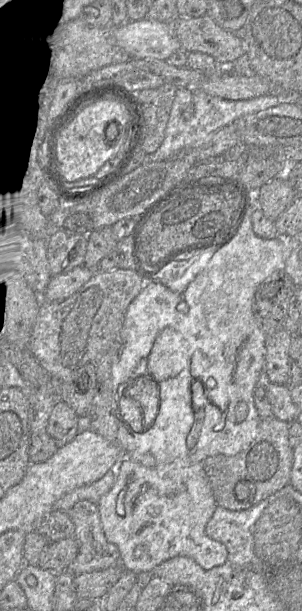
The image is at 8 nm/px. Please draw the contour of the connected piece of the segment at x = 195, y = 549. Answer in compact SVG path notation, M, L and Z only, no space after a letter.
M121 459L110 491L98 502L102 536L118 557L118 567L126 574L151 573L159 564L177 556L192 558L205 570L221 566L227 559L226 547L205 533L205 527L217 508L203 464L191 466L159 465L145 467L137 461Z

